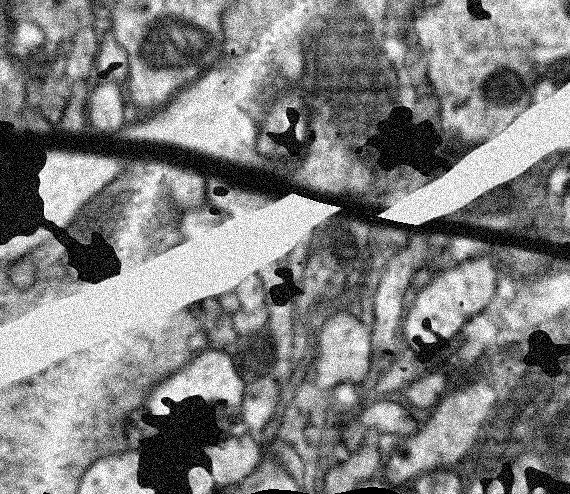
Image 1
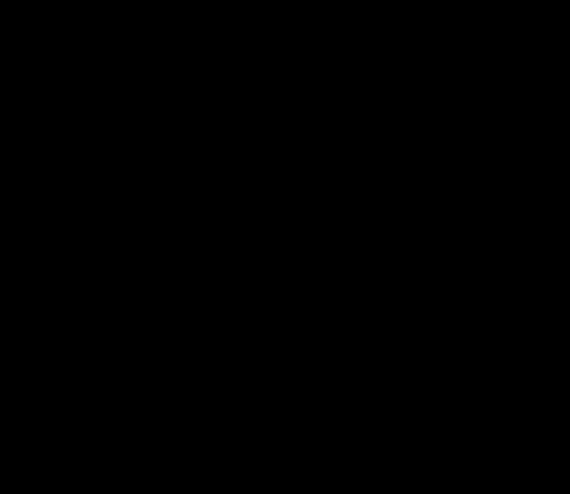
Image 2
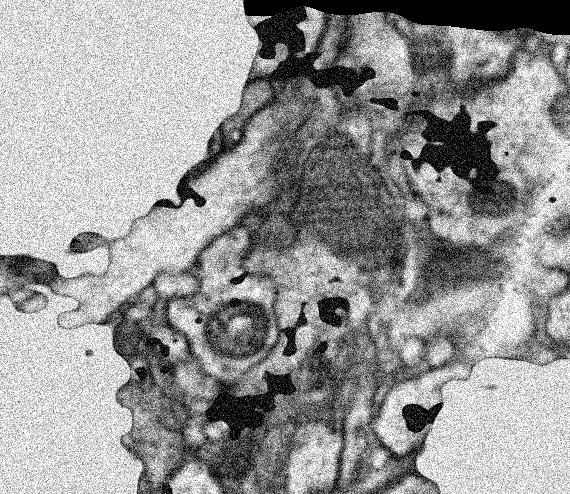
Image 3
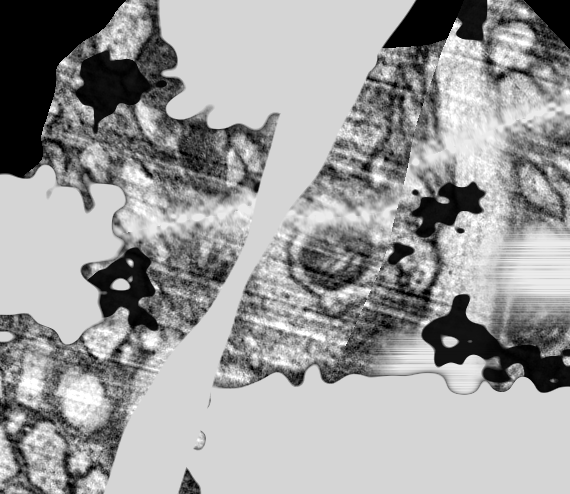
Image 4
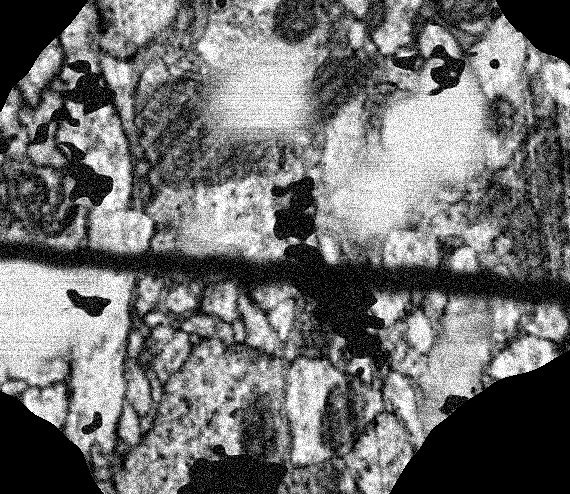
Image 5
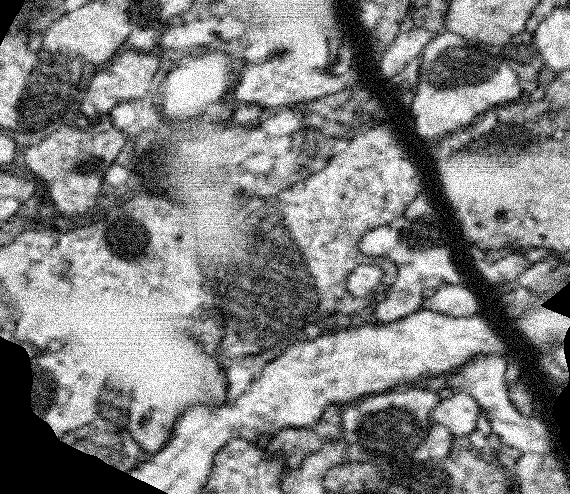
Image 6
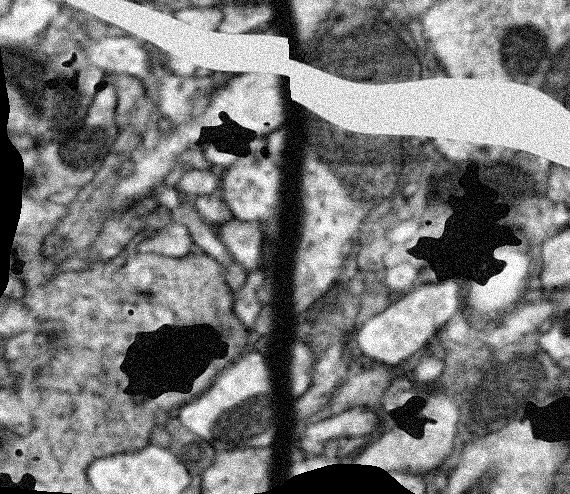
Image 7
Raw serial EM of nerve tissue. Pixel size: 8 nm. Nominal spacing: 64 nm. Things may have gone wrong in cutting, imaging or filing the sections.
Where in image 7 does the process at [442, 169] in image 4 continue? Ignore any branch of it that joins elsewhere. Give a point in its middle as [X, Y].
[196, 182]

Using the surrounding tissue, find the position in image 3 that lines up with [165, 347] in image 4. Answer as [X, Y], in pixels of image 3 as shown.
[408, 337]

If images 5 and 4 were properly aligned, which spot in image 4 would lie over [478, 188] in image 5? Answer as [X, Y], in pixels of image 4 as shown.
[8, 352]

